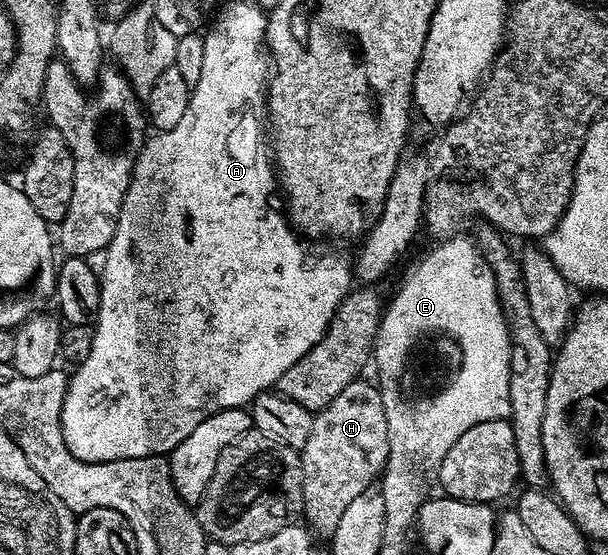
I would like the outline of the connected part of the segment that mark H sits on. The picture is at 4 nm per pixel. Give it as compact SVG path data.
M355 379L330 405L315 412L310 441L299 448L300 466L304 469L302 515L305 520L308 518L307 526L324 537L332 536L350 501L373 486L388 464L388 422L382 393L375 382L366 380Z

